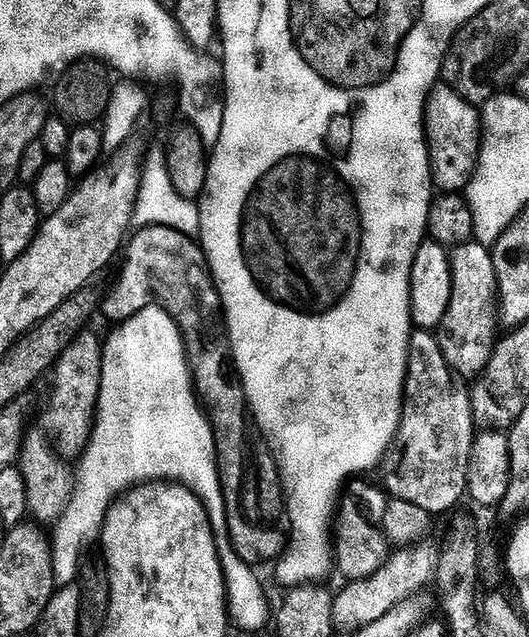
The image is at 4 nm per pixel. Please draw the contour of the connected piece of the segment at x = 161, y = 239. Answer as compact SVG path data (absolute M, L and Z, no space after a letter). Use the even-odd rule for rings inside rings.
M147 225L137 233L125 247L126 263L122 266L122 275L103 304L101 302L100 314L102 310L104 317L111 318L114 324L121 324L136 312L147 309L155 298L158 301L155 303L165 311L169 306L182 306L182 314L169 314L181 334L190 330L190 318L198 318L194 326L198 326L198 330L206 330L202 338L228 338L223 308L206 308L200 290L190 280L192 270L204 272L204 278L212 277L201 245L191 235L170 227ZM182 318L186 318L186 322L182 322Z

